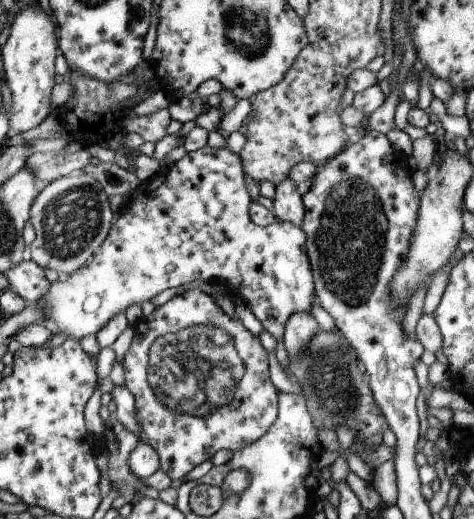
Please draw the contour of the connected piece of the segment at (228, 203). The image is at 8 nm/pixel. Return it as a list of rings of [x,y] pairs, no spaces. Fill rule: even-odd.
[[[206,145],[196,151],[185,153],[181,159],[173,163],[173,167],[170,167],[170,170],[165,175],[155,174],[147,181],[140,183],[136,189],[129,192],[126,204],[116,214],[111,224],[111,229],[107,232],[107,237],[105,237],[99,249],[92,256],[91,261],[71,273],[60,276],[59,281],[50,283],[49,291],[45,291],[45,295],[39,301],[36,301],[37,305],[43,307],[45,326],[53,334],[59,333],[59,335],[65,335],[69,340],[75,339],[75,341],[79,341],[81,337],[87,335],[94,336],[99,331],[99,327],[103,327],[103,324],[107,323],[107,319],[111,319],[113,315],[117,315],[121,311],[124,312],[133,303],[141,304],[143,301],[149,301],[157,293],[161,293],[161,291],[169,288],[177,289],[177,287],[181,287],[185,283],[198,282],[199,279],[201,281],[211,281],[213,277],[219,281],[219,277],[223,277],[225,281],[229,281],[229,287],[239,289],[239,291],[245,289],[245,302],[247,302],[247,307],[251,309],[251,313],[253,313],[255,319],[259,321],[261,327],[265,331],[268,331],[276,341],[282,341],[284,325],[287,319],[293,313],[310,313],[311,302],[315,298],[312,273],[306,254],[305,234],[301,231],[300,227],[295,227],[291,223],[282,221],[274,221],[272,224],[263,227],[255,225],[248,216],[249,198],[245,191],[245,179],[243,179],[243,175],[244,171],[237,154],[232,153],[227,148],[215,149]]]

